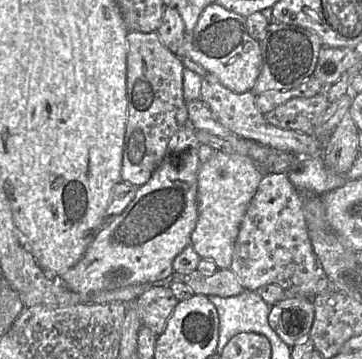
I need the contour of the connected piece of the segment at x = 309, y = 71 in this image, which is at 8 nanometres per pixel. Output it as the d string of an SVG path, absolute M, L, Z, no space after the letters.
M270 21L265 37L259 41L262 55L260 74L250 90L256 96L270 90L291 90L313 75L319 52L324 46L320 37L295 25Z

